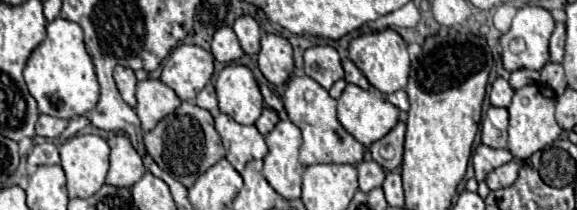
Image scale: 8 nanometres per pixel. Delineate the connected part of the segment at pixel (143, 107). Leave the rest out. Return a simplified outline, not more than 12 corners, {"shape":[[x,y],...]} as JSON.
{"shape":[[138,82],[136,114],[144,132],[182,104],[172,88]]}

